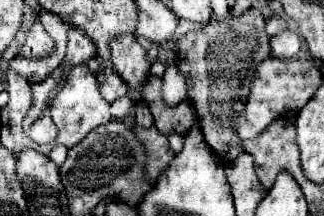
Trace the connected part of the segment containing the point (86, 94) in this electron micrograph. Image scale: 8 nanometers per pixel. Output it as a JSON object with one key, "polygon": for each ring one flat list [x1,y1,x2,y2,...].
{"polygon":[[75,66,69,72,65,86,61,88,61,92,51,100,51,116,59,128,59,136,55,138,55,144,62,144,67,149,73,148,75,144,79,144,89,134,89,130,93,130,101,124,107,124,111,118,113,120,123,120,131,108,135,106,135,102,131,98,117,98,115,102,107,102,99,90,99,83,93,76,91,70,87,66]]}

